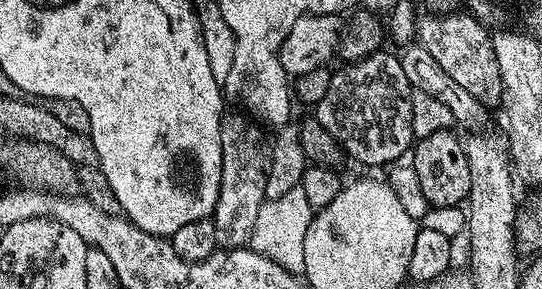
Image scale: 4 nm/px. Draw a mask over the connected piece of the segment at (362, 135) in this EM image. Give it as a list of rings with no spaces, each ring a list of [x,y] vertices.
[[[380,49],[355,63],[346,63],[331,74],[328,93],[316,108],[316,118],[335,138],[343,152],[366,167],[381,163],[394,165],[402,154],[413,148],[416,140],[412,129],[412,88],[398,55]]]

